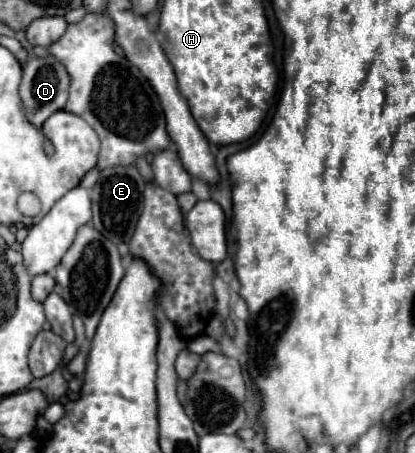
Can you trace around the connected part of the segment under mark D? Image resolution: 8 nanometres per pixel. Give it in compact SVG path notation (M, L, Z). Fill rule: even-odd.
M53 56L29 58L29 62L23 68L23 80L19 84L19 96L21 96L21 102L23 102L23 112L25 112L27 122L41 128L43 122L51 114L65 108L67 90L69 90L69 74L67 74L67 70L63 68L61 62L57 62Z

